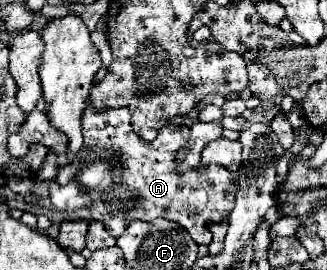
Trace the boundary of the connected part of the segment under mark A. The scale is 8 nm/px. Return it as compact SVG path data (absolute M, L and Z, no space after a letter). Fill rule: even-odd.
M88 102L82 118L82 128L86 140L86 146L82 150L84 156L90 150L98 154L108 150L120 150L120 162L126 168L126 172L112 176L112 164L104 160L86 160L86 166L82 166L82 170L76 176L76 180L92 192L92 218L102 222L112 236L120 236L130 220L154 220L162 216L186 228L196 244L208 246L212 242L210 226L226 220L232 210L236 194L236 172L228 172L224 166L218 164L206 164L202 168L196 166L184 170L176 168L174 154L188 142L188 126L168 124L158 132L156 140L146 142L132 132L130 112L126 108L100 114L94 112L94 108Z

